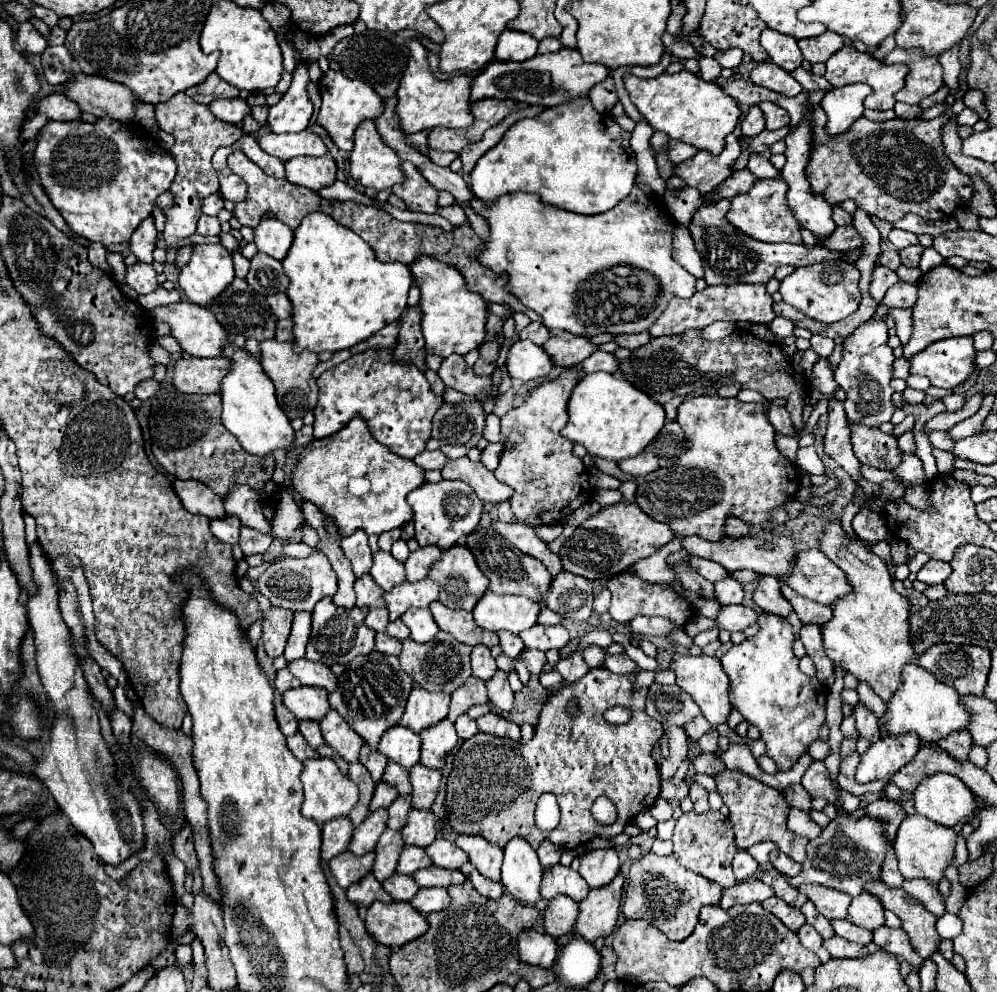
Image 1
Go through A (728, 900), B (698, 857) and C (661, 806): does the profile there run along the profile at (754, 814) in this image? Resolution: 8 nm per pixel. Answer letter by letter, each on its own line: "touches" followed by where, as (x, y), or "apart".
A: apart
B: touches (732, 833)
C: apart

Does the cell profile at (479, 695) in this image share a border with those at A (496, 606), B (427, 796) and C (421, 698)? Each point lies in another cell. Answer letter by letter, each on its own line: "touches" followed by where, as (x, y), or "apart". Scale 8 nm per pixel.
A: apart
B: apart
C: touches (448, 706)

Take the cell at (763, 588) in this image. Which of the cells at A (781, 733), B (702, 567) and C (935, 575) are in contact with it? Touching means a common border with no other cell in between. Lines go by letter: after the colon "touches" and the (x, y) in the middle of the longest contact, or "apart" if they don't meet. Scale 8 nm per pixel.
A: touches (774, 614)
B: apart
C: apart

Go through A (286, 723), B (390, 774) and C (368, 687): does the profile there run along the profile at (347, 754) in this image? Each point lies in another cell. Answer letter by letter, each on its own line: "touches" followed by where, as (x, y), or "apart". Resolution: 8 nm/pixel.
A: apart
B: apart
C: touches (348, 724)

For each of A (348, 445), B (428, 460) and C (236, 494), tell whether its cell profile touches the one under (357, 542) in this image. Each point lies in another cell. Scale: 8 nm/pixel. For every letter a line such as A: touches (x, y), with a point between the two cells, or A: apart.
A: touches (355, 530)
B: apart
C: apart

